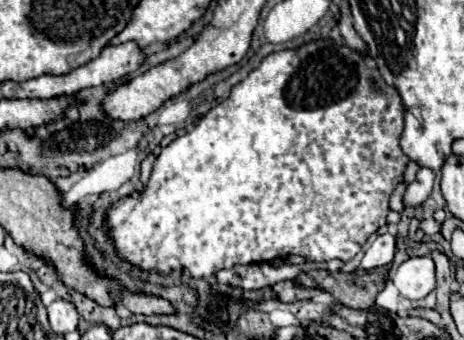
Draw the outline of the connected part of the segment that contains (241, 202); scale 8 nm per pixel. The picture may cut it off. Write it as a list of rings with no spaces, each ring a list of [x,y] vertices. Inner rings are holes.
[[[318,39],[298,49],[272,53],[244,81],[234,85],[230,97],[210,109],[192,131],[174,139],[168,147],[162,149],[162,153],[156,157],[150,183],[140,195],[130,195],[110,207],[106,215],[106,225],[110,227],[114,245],[118,253],[132,265],[138,265],[142,269],[154,269],[158,273],[188,271],[196,279],[216,275],[220,269],[238,263],[262,263],[272,259],[284,259],[288,255],[300,255],[308,261],[340,259],[346,263],[362,249],[372,233],[386,225],[386,215],[390,211],[388,199],[396,185],[404,181],[404,169],[410,161],[398,145],[400,133],[404,129],[404,113],[406,107],[398,89],[388,85],[378,69],[368,67],[362,53],[358,53],[356,49],[338,45],[332,39]]]

